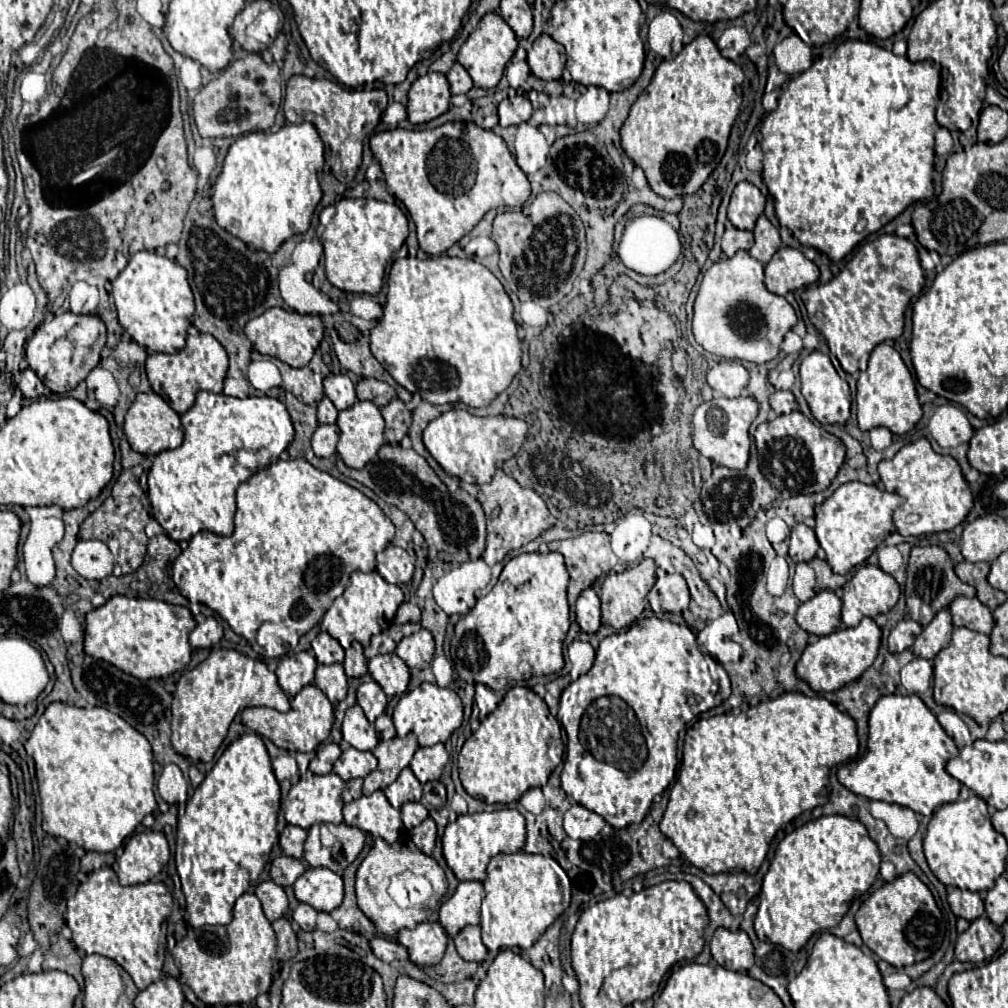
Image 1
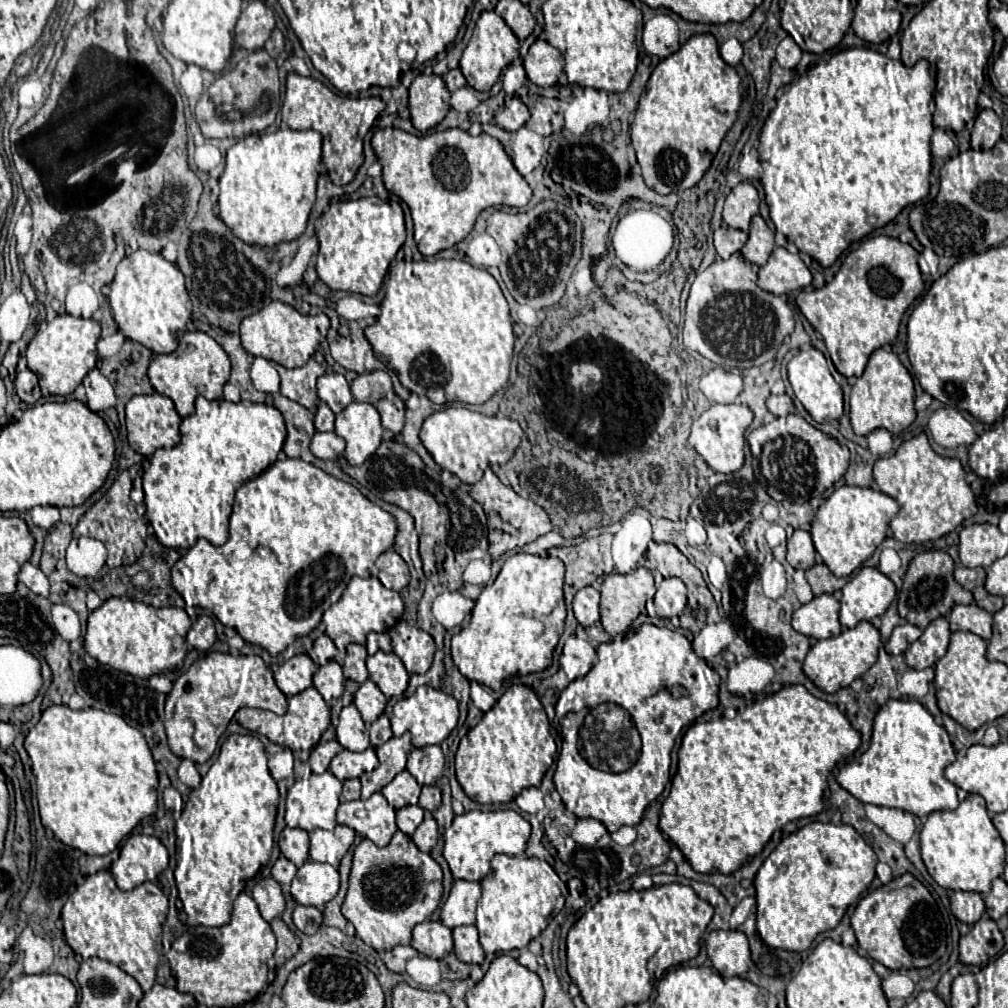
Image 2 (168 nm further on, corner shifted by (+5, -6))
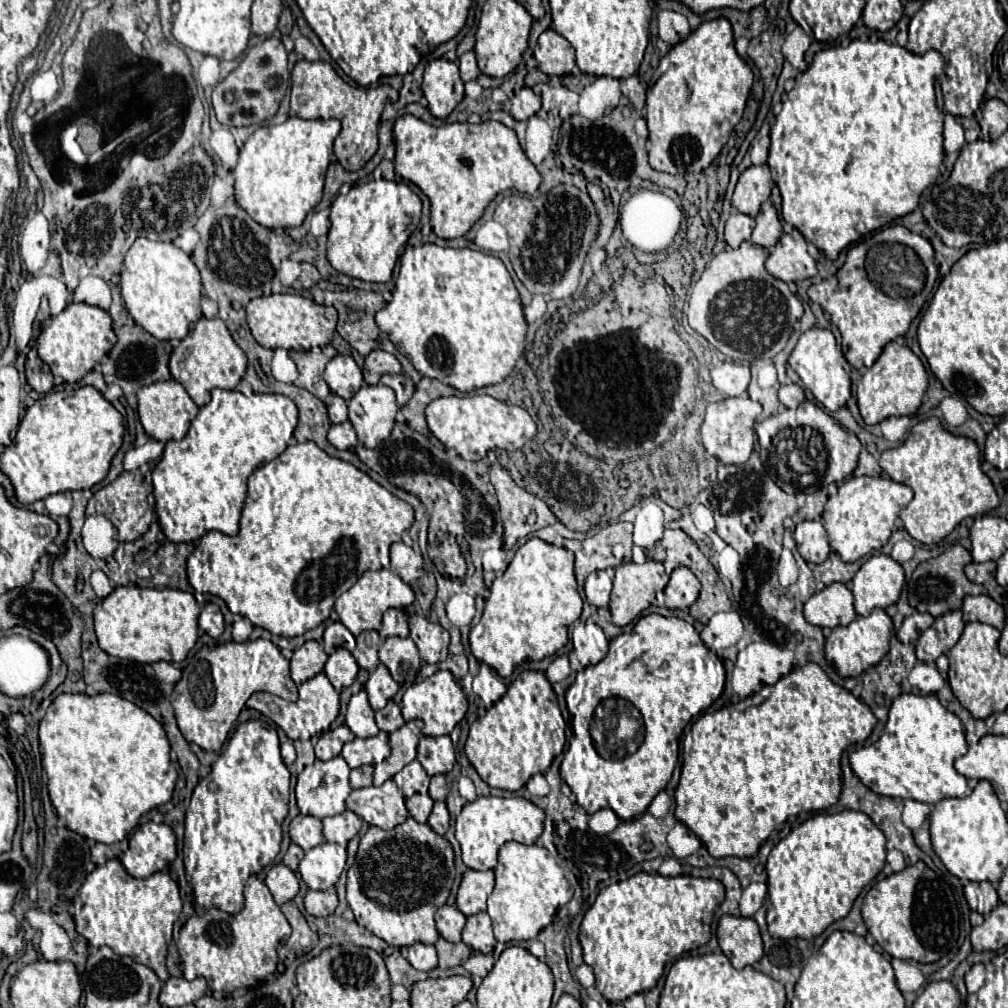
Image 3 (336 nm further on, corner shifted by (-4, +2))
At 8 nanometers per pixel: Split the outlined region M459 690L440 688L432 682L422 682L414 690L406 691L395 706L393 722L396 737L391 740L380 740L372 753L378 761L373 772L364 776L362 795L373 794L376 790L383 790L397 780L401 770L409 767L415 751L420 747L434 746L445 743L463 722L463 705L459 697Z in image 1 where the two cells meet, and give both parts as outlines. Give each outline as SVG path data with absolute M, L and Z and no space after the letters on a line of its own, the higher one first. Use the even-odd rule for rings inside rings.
M422 682L414 690L406 691L401 695L392 716L396 737L405 738L407 734L414 733L420 747L445 743L463 722L464 709L459 693L457 689L440 688L432 682Z
M409 733L405 738L391 738L380 740L372 753L378 761L373 772L364 776L362 795L373 794L376 790L383 790L397 780L401 770L409 767L415 751L419 749L416 734Z

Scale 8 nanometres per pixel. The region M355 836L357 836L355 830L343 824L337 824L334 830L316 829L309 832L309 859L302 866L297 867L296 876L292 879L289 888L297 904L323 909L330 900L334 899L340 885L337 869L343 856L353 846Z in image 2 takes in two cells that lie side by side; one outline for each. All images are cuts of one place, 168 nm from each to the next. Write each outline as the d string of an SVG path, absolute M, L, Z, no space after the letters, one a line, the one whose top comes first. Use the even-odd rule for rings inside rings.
M337 824L334 830L309 832L309 860L328 863L338 869L343 856L353 846L355 836L355 830L343 824Z
M308 859L297 867L289 892L297 904L323 909L334 899L339 885L339 870L335 866Z

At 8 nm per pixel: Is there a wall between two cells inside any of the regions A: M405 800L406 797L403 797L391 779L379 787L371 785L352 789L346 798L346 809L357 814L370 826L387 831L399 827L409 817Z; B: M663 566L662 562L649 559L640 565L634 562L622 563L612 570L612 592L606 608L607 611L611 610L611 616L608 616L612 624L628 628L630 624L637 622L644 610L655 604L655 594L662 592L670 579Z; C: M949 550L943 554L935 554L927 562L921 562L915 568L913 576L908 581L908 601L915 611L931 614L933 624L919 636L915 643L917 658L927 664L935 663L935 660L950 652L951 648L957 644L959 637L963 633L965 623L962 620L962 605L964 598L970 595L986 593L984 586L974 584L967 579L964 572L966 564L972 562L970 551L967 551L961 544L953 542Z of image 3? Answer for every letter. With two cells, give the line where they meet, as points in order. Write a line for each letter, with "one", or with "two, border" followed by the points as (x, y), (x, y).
A: one
B: one
C: two, border (961, 609), (953, 609), (933, 618)

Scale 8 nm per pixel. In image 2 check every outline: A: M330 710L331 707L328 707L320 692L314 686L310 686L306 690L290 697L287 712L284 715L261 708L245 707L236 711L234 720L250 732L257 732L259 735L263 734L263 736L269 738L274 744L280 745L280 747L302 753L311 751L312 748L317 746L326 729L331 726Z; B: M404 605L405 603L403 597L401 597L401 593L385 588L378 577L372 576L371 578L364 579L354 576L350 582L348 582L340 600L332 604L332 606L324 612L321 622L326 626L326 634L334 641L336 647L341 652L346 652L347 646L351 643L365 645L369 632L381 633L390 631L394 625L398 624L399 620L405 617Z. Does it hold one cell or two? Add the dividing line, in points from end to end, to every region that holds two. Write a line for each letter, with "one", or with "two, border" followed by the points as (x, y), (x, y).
A: one
B: one

